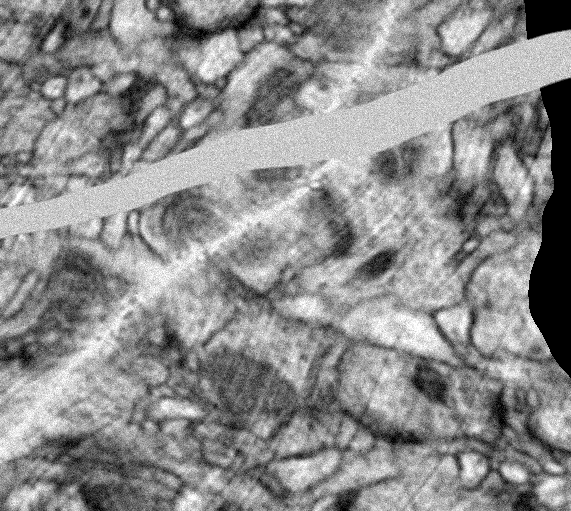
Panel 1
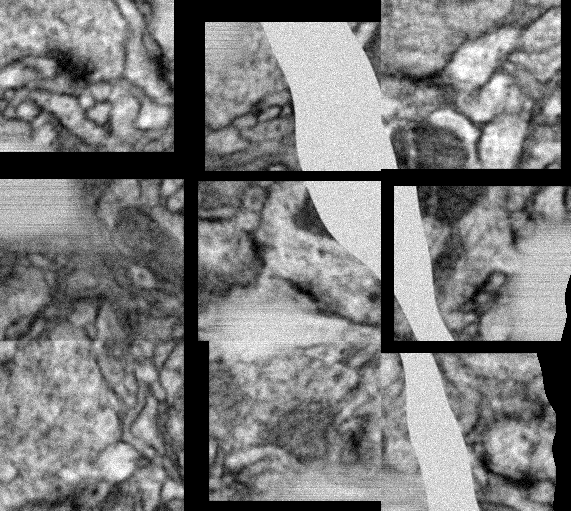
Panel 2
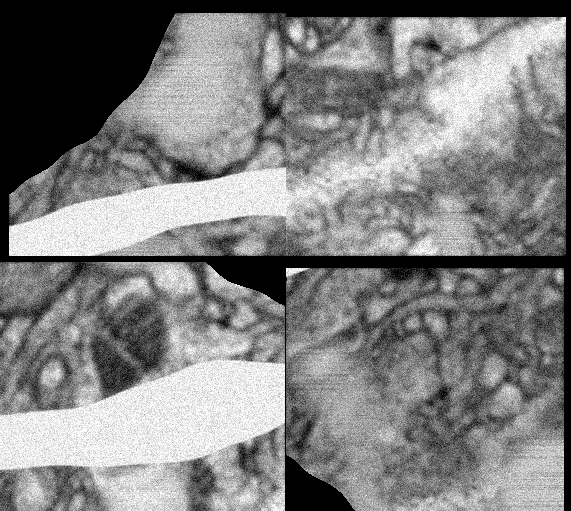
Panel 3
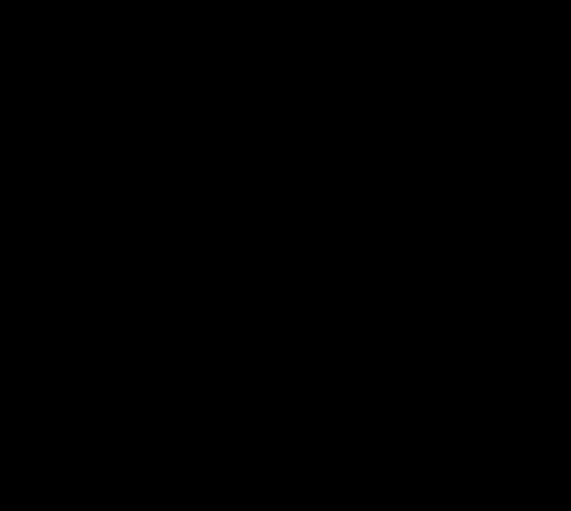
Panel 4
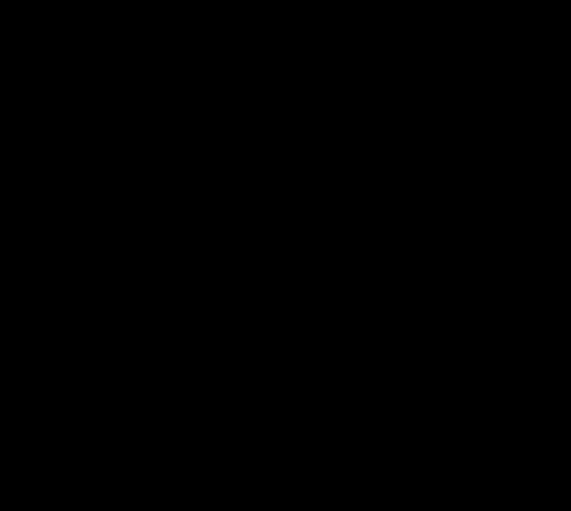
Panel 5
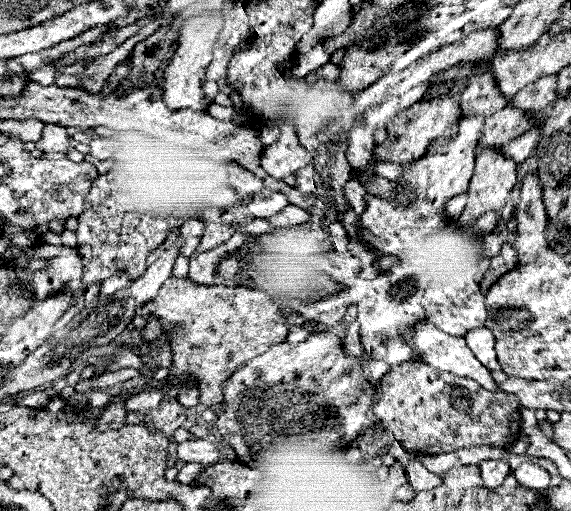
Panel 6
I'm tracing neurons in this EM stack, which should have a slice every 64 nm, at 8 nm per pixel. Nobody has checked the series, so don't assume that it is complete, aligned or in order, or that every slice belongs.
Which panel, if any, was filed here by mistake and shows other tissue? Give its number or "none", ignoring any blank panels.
none

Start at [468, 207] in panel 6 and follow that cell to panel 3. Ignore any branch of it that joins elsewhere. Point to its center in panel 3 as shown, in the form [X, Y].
[174, 276]

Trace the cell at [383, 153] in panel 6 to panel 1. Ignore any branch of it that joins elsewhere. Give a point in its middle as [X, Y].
[374, 79]

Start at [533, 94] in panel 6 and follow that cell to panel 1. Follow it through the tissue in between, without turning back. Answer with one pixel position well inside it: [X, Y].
[490, 39]

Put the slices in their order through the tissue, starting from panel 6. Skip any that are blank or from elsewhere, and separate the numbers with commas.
6, 1, 3, 2

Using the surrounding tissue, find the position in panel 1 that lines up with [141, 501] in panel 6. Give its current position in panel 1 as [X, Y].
[106, 437]

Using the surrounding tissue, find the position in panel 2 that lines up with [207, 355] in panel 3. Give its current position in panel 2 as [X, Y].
[479, 254]

